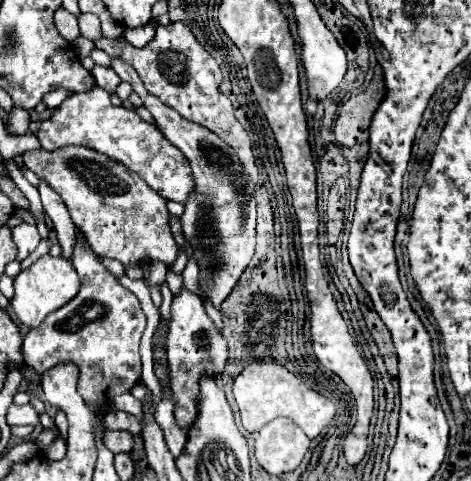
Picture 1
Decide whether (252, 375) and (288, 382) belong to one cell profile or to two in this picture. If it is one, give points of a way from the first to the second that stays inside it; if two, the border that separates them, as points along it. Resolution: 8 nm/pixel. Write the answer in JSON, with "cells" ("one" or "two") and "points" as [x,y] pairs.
{"cells":"one","points":[[270,386]]}

